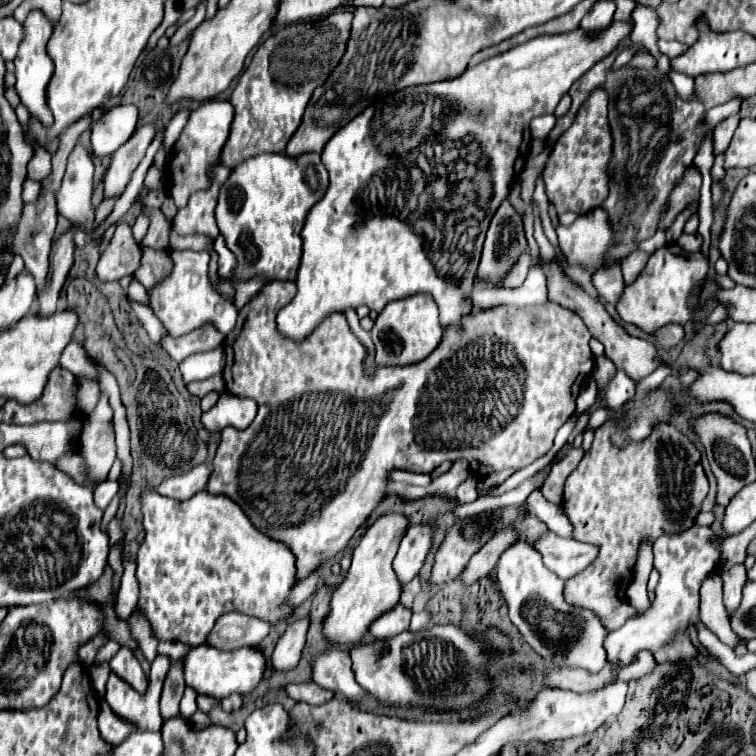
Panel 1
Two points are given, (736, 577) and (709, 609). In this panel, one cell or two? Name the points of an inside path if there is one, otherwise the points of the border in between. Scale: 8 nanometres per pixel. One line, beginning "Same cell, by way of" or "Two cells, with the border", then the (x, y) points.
Two cells, with the border (722, 572), (722, 599), (724, 607), (727, 611), (727, 616), (729, 618)

